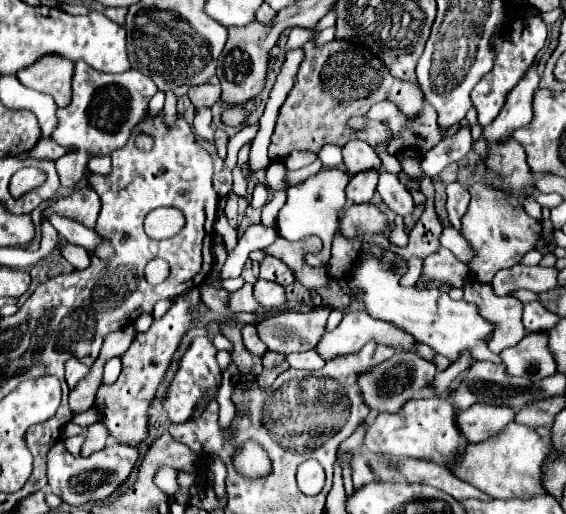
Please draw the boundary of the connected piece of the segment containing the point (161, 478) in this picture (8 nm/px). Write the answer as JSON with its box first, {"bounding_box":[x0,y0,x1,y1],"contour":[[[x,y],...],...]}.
{"bounding_box":[155,465,179,495],"contour":[[[161,465],[155,473],[155,483],[157,483],[157,487],[161,487],[161,491],[165,491],[165,495],[173,495],[179,489],[177,487],[177,471]]]}

